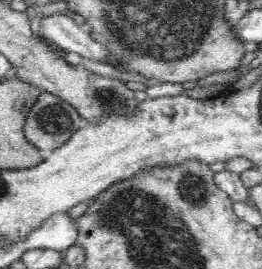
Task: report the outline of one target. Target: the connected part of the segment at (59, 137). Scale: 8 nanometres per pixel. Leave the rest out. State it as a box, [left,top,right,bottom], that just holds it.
[24,92,86,154]

